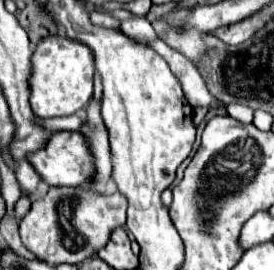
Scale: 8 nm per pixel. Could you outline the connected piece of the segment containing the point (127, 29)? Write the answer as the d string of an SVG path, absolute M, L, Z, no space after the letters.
M134 16L132 20L126 20L122 22L122 32L128 34L130 38L142 42L142 44L148 44L148 42L154 42L158 38L158 34L154 32L152 24L146 20L146 18L140 18L140 16Z

